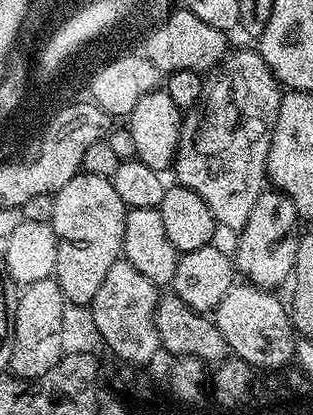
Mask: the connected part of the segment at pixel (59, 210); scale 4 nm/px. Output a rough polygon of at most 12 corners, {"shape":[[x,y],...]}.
{"shape":[[82,171],[53,196],[55,279],[92,305],[122,259],[125,204]]}

